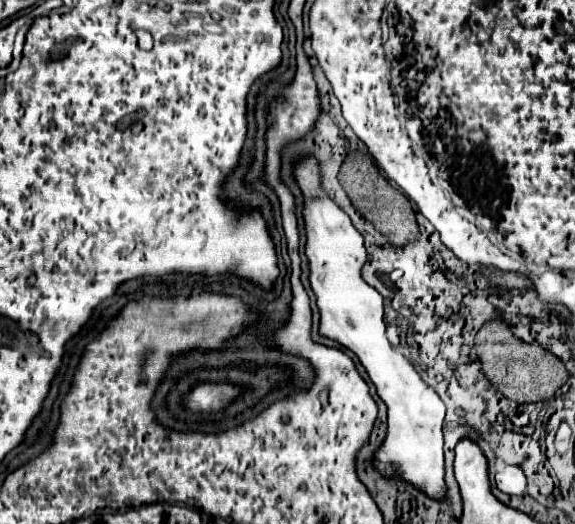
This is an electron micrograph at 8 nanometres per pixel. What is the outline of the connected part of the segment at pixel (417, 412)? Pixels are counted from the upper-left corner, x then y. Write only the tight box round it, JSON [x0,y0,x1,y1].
[295,159,445,499]

